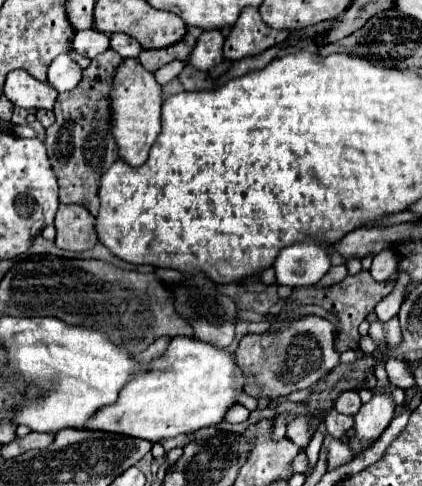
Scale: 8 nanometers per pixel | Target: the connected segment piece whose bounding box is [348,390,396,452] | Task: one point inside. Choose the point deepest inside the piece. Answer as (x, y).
(374, 416)

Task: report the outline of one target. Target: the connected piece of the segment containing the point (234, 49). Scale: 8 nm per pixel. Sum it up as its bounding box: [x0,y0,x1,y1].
[224,8,288,60]

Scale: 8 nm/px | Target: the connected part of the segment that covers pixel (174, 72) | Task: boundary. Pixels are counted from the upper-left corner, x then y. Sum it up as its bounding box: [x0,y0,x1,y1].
[155,60,184,85]

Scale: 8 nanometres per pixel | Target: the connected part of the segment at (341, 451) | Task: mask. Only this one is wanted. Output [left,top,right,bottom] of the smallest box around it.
[324,436,356,470]

